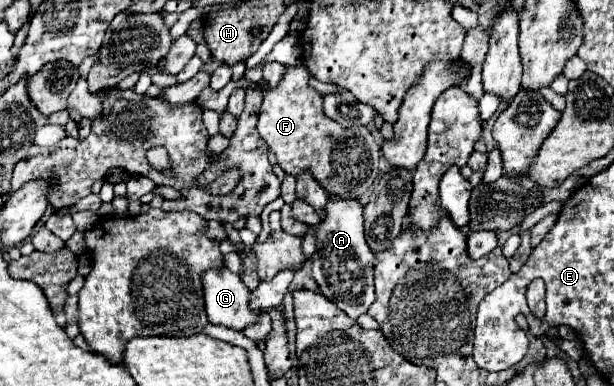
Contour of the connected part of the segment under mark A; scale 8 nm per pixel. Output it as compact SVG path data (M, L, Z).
M331 198L327 218L317 228L317 252L313 254L313 278L319 290L349 318L357 320L375 302L373 292L373 254L363 234L363 206Z

